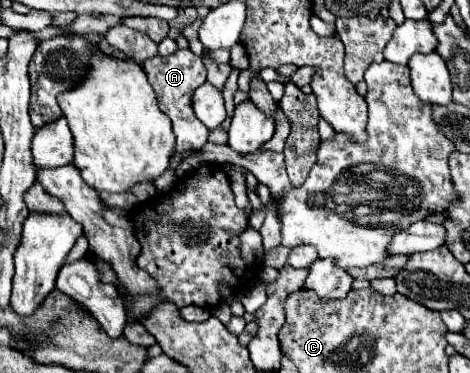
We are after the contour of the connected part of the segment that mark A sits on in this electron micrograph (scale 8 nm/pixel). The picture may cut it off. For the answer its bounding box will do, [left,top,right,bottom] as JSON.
[143,49,209,153]

